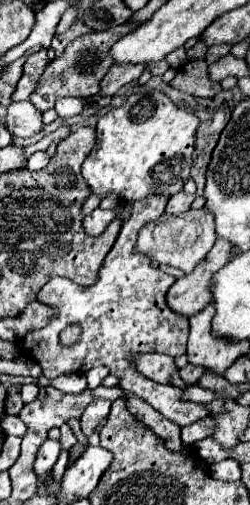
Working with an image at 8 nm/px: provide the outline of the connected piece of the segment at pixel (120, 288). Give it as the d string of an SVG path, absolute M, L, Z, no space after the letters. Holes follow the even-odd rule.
M149 199L149 203L131 203L131 217L129 221L123 221L121 233L113 249L107 253L95 285L81 287L71 279L53 277L39 291L37 301L57 311L53 313L47 327L33 329L21 339L21 351L23 355L31 357L41 365L43 377L47 377L49 381L59 375L67 375L81 369L89 371L93 367L105 365L111 369L111 373L119 377L121 388L135 393L139 399L147 401L153 409L165 415L169 421L183 427L185 423L193 423L209 415L209 411L203 405L183 401L181 389L170 384L155 383L143 377L135 369L135 365L129 363L129 355L135 353L165 353L177 357L185 353L187 345L189 321L181 319L181 315L173 315L173 311L165 307L165 291L169 285L173 285L175 277L153 267L151 259L131 259L139 229L161 217L165 211L165 203L167 199ZM73 323L81 327L81 339L75 345L65 347L59 341L59 333Z

